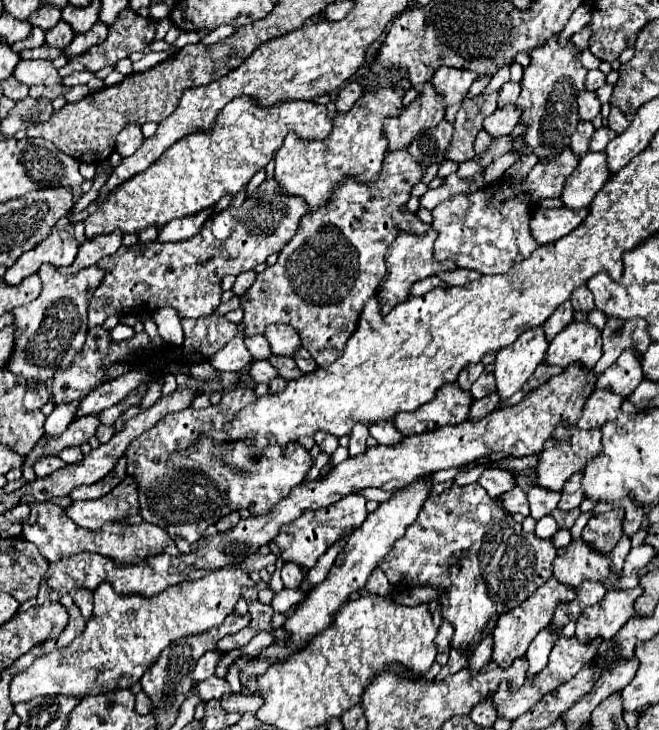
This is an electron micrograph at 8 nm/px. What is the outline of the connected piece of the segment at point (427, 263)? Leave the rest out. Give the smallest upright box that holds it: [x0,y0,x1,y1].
[376,228,456,316]

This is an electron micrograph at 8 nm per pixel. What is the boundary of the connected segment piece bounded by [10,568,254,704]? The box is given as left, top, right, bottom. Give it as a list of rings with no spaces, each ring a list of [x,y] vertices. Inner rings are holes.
[[[216,568],[198,582],[180,582],[152,598],[136,594],[120,596],[108,582],[102,582],[94,592],[94,614],[84,632],[70,646],[36,658],[28,670],[16,674],[10,684],[10,700],[18,704],[36,696],[58,694],[82,698],[130,688],[144,676],[168,644],[222,624],[224,618],[234,612],[236,602],[242,598],[242,590],[252,586],[252,578],[238,568]]]

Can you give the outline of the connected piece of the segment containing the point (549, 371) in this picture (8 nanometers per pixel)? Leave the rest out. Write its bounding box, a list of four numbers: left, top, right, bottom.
[522,362,562,394]

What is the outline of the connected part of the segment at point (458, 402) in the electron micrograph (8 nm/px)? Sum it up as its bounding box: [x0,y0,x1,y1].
[394,384,472,434]

